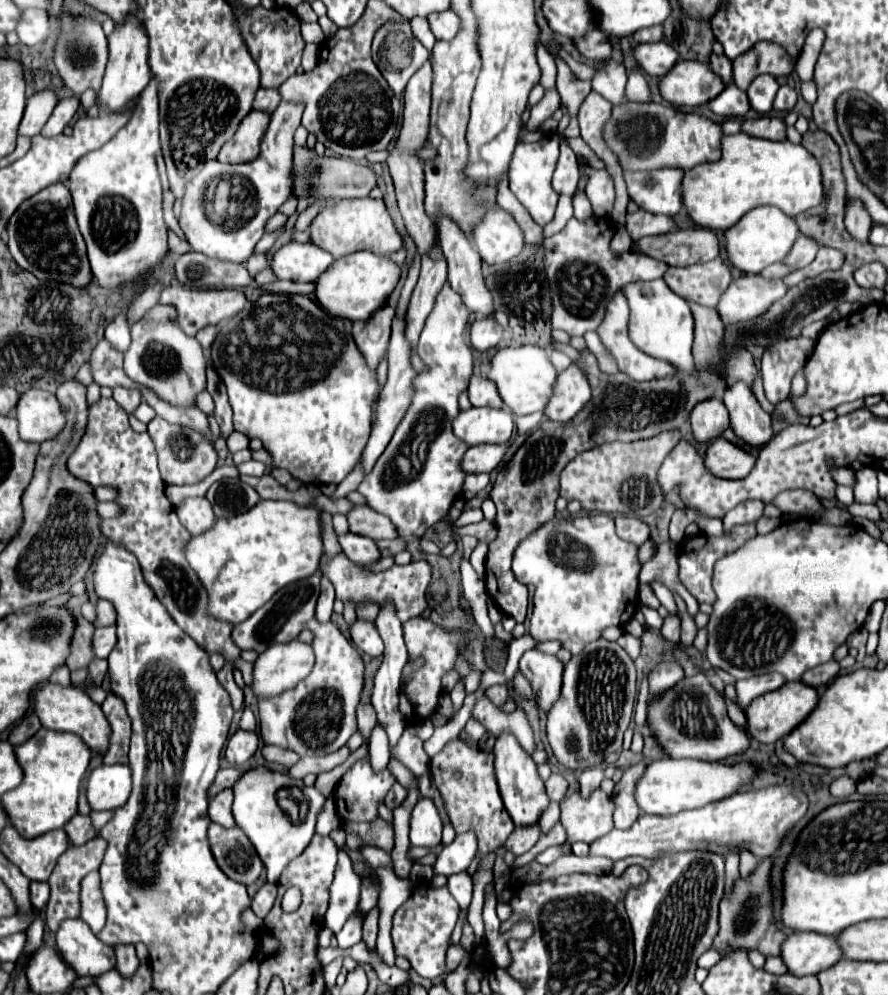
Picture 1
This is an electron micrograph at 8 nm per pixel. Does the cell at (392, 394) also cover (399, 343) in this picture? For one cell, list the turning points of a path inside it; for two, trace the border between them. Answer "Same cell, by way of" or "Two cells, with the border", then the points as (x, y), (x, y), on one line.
Same cell, by way of (395, 369)

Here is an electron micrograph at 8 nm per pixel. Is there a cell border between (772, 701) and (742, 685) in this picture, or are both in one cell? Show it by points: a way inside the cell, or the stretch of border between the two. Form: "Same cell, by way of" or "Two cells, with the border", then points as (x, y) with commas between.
Two cells, with the border (743, 710), (755, 698), (758, 698), (761, 694), (778, 690), (786, 681)

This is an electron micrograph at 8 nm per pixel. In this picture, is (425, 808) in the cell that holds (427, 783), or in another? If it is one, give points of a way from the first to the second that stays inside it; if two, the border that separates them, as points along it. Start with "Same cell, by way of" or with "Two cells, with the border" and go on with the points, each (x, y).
Two cells, with the border (421, 797), (429, 797), (434, 799), (435, 804), (438, 806), (442, 821), (445, 822)

